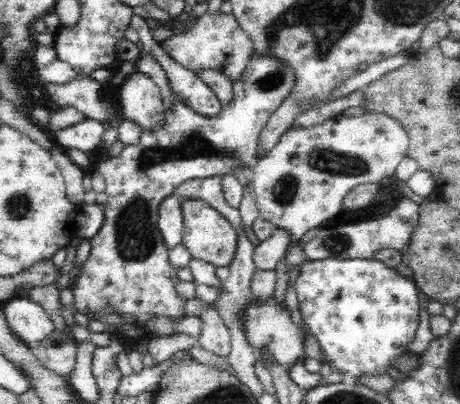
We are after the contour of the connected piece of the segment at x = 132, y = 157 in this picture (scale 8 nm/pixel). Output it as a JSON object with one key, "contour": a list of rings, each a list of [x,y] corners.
{"contour":[[[253,52],[247,60],[247,64],[245,68],[243,68],[242,77],[238,79],[238,81],[233,82],[233,97],[232,100],[228,104],[223,104],[221,106],[221,110],[217,116],[213,116],[211,118],[204,117],[203,115],[195,113],[194,110],[191,110],[191,107],[188,107],[182,100],[178,99],[176,96],[176,101],[174,104],[174,111],[171,113],[165,110],[164,113],[164,125],[162,127],[155,127],[152,130],[143,130],[140,135],[140,141],[136,144],[131,144],[129,146],[124,146],[121,154],[119,156],[113,157],[109,160],[102,161],[99,166],[95,169],[95,172],[101,174],[103,176],[104,181],[106,182],[106,189],[104,190],[107,195],[106,203],[103,205],[103,224],[101,224],[101,228],[97,234],[95,234],[94,238],[91,238],[92,247],[87,256],[87,260],[85,262],[81,262],[81,266],[79,266],[79,270],[77,274],[75,274],[75,280],[71,280],[70,288],[73,292],[74,297],[74,313],[82,320],[87,321],[89,319],[98,320],[102,322],[104,325],[108,325],[110,334],[117,335],[117,337],[121,337],[121,341],[123,341],[123,350],[131,350],[131,348],[137,348],[138,350],[146,348],[147,342],[149,340],[154,339],[155,337],[161,337],[154,335],[147,325],[147,323],[153,318],[168,318],[173,321],[180,321],[184,319],[187,315],[185,312],[185,305],[187,299],[180,298],[178,296],[178,292],[176,286],[181,282],[179,276],[177,275],[177,268],[174,267],[170,263],[170,258],[168,255],[169,249],[165,244],[163,236],[159,231],[158,227],[158,208],[161,204],[161,201],[169,194],[174,193],[175,188],[181,185],[182,182],[186,180],[198,178],[202,180],[206,177],[224,175],[227,173],[233,173],[237,168],[243,168],[243,170],[252,169],[256,162],[259,160],[259,135],[261,131],[267,126],[267,123],[270,119],[270,114],[274,112],[275,108],[277,108],[278,104],[283,102],[284,98],[290,94],[290,91],[294,88],[295,79],[293,79],[293,69],[291,67],[281,63],[279,59],[275,59],[275,57],[269,57],[269,55],[261,55],[259,53]]]}

